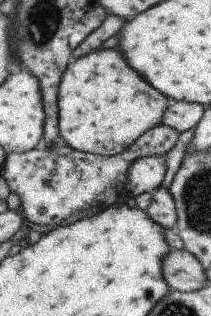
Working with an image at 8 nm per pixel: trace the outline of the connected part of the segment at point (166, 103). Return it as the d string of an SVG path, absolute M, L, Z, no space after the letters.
M102 48L73 59L62 78L58 93L61 105L61 136L74 150L113 156L163 123L172 105L166 93L136 71L118 48Z

